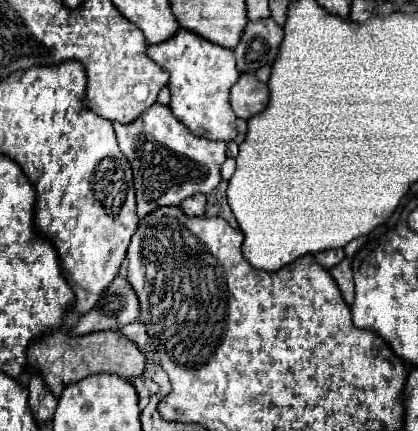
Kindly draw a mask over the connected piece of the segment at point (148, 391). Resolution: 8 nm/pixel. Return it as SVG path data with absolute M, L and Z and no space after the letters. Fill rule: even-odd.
M142 375L138 379L130 379L130 383L136 387L138 397L150 397L150 395L154 395L158 391L158 385L154 381L142 377Z

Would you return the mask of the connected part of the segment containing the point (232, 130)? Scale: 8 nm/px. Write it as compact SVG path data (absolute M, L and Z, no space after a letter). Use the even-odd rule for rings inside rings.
M178 29L168 41L148 45L146 53L154 63L170 73L170 109L188 131L216 141L232 141L238 135L234 123L236 115L228 103L230 87L240 79L232 49L218 47L188 29Z

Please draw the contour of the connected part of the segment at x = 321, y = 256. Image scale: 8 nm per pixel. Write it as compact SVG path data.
M338 249L338 251L322 251L318 255L314 255L318 263L322 263L322 267L330 269L334 265L338 265L342 259L344 259L344 249Z

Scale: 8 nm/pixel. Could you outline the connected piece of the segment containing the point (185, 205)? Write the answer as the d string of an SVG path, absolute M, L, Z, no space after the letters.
M198 193L198 195L194 195L194 197L188 197L186 201L180 203L180 207L182 207L182 211L184 211L186 215L196 215L196 217L200 217L200 215L204 215L204 209L206 209L206 195Z

